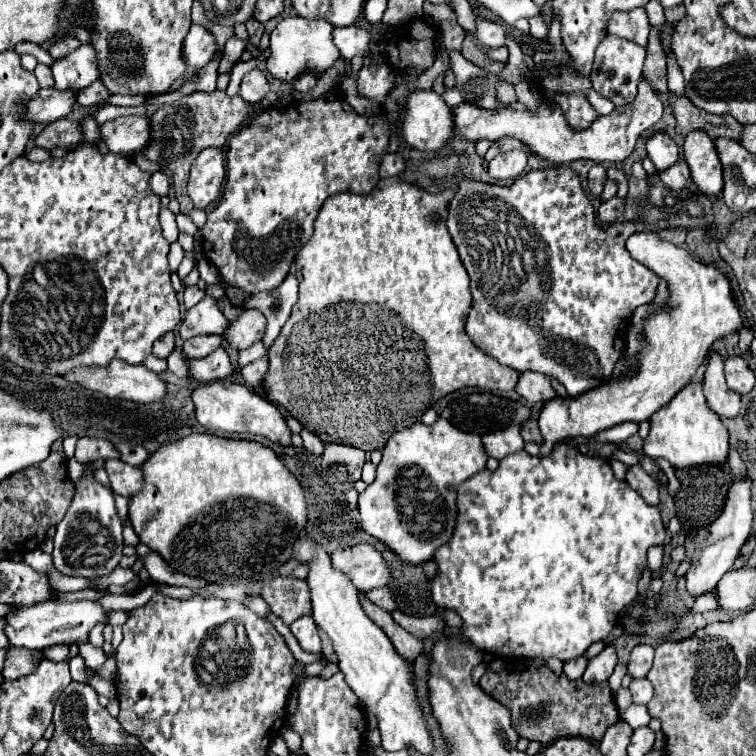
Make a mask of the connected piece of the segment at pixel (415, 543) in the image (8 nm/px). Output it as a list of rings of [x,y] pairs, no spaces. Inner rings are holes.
[[[438,417],[436,423],[424,425],[416,423],[396,435],[390,437],[382,451],[382,461],[376,469],[376,479],[360,493],[358,509],[360,509],[360,525],[366,533],[386,543],[402,561],[420,565],[432,559],[434,551],[448,543],[454,523],[456,523],[456,489],[462,481],[476,475],[486,467],[488,455],[482,447],[482,441],[474,433],[464,433],[452,427],[446,419]]]

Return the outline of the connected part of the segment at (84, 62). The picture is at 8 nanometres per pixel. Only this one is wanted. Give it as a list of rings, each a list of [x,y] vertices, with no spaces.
[[[82,45],[78,51],[58,59],[52,65],[56,89],[84,89],[100,79],[98,55],[92,45]]]

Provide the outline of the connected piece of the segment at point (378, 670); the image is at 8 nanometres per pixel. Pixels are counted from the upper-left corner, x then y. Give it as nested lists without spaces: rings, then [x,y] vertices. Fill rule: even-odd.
[[[300,539],[296,547],[296,559],[300,563],[310,563],[306,581],[312,593],[312,617],[316,625],[332,639],[340,661],[340,671],[346,675],[346,683],[358,695],[366,711],[376,715],[382,735],[382,749],[400,751],[404,745],[412,743],[418,753],[432,755],[434,739],[428,733],[428,723],[418,701],[416,673],[410,669],[410,661],[398,655],[384,631],[366,617],[358,603],[356,587],[346,579],[346,575],[340,575],[340,571],[332,567],[328,553],[320,545]]]

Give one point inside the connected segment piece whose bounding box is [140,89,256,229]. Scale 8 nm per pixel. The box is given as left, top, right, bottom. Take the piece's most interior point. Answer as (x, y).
(179, 132)

